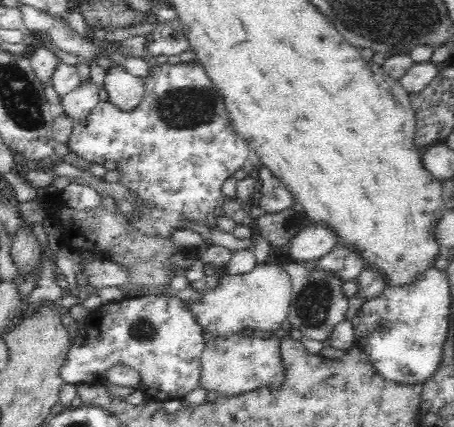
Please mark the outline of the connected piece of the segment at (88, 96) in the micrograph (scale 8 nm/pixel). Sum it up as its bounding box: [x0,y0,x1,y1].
[62,80,100,122]

